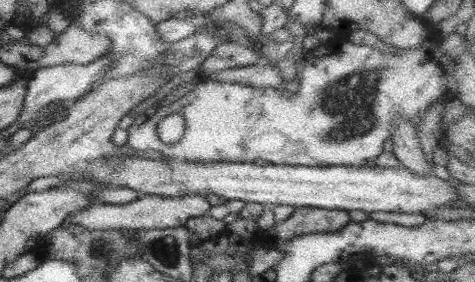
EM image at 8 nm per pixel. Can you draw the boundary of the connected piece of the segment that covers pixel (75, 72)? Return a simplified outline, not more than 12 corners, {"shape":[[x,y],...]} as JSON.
{"shape":[[90,64],[39,68],[27,76],[21,116],[82,97],[111,70]]}

